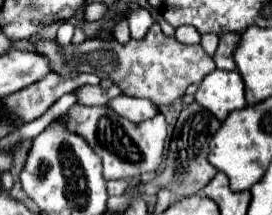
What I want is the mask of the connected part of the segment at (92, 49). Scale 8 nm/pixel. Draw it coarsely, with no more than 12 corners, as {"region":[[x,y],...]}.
{"region":[[166,36],[90,38],[60,50],[38,40],[54,72],[110,78],[156,108],[216,68],[200,44]]}

